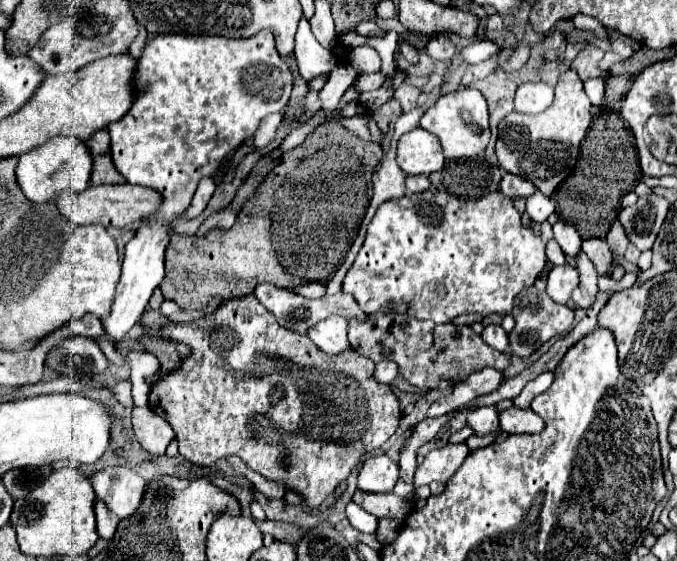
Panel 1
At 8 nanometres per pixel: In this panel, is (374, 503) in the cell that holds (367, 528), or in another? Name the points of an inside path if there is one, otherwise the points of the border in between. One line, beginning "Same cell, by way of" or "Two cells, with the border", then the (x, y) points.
Two cells, with the border (351, 501), (354, 501), (356, 504), (358, 504), (358, 506), (364, 508), (366, 512), (373, 514), (374, 516), (376, 516), (376, 518), (379, 519)

